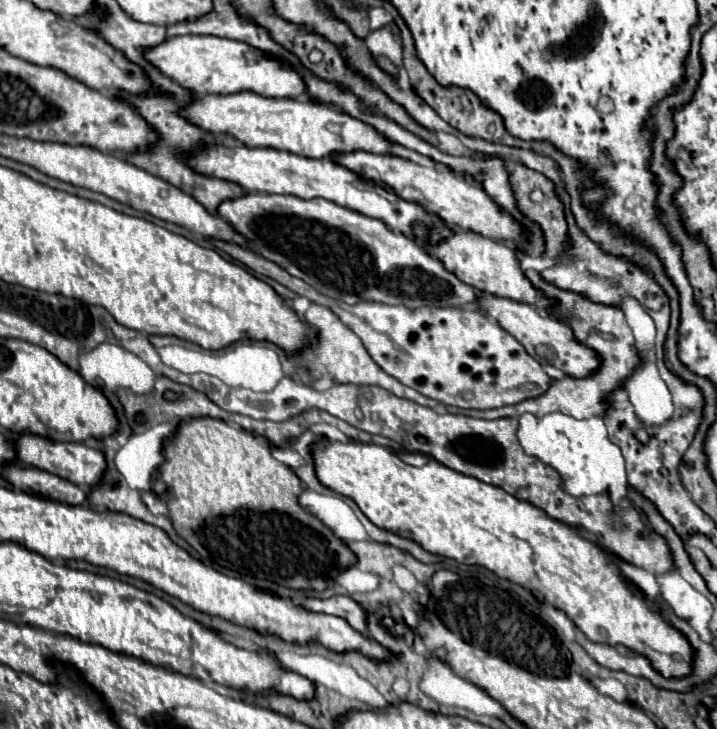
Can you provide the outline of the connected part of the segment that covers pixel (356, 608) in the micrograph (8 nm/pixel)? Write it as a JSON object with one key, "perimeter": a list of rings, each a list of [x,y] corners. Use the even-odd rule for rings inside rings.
{"perimeter":[[[333,596],[327,600],[319,600],[319,598],[307,598],[303,602],[303,606],[307,610],[313,612],[325,612],[325,614],[335,614],[345,618],[357,632],[365,634],[367,632],[367,612],[365,608],[353,600],[351,596]]]}

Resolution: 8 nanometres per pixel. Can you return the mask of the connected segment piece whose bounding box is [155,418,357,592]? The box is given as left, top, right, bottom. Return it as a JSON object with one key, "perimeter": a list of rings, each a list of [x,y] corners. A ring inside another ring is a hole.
{"perimeter":[[[189,420],[179,426],[175,440],[167,444],[167,460],[155,478],[163,480],[167,488],[173,488],[173,498],[167,504],[169,518],[179,536],[183,536],[203,560],[239,574],[243,572],[243,576],[271,580],[285,588],[323,592],[333,586],[333,574],[341,574],[357,564],[357,556],[331,528],[299,504],[299,494],[305,490],[303,482],[287,464],[275,460],[271,450],[273,446],[265,436],[237,430],[223,420]]]}

